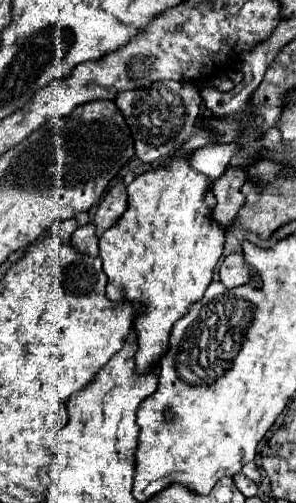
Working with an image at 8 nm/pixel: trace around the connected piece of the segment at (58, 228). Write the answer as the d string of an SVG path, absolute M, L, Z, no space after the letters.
M67 219L67 221L59 221L59 223L55 223L43 237L59 237L61 241L69 241L71 239L71 235L73 235L73 231L77 229L79 225L77 225L77 221L75 219Z

